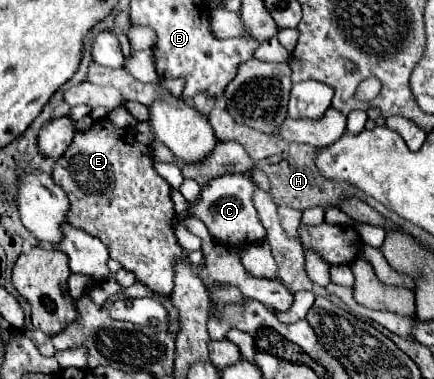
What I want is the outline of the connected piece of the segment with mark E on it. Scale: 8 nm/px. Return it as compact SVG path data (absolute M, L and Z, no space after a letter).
M101 118L95 122L87 132L77 132L65 154L55 162L53 168L53 182L59 184L65 194L69 196L69 224L97 236L103 244L107 244L111 258L119 260L123 268L137 274L137 280L147 284L151 292L169 296L173 292L173 276L175 266L179 262L187 262L187 252L177 242L173 230L173 200L171 200L171 186L157 176L153 166L153 156L147 144L135 140L133 128L117 128L111 124L109 118Z

